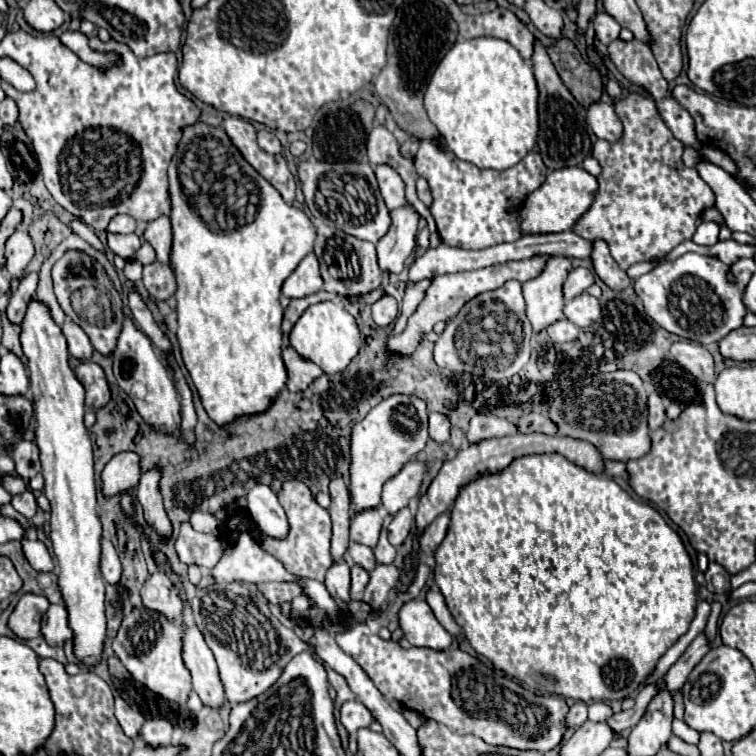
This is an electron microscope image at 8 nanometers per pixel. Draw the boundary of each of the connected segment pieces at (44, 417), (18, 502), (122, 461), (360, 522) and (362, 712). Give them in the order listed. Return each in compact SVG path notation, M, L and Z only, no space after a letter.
M32 300L22 322L22 348L28 356L34 414L38 422L36 444L40 448L44 494L50 500L50 540L58 560L58 586L68 610L68 626L74 632L74 656L86 666L98 666L106 638L104 578L100 572L102 524L96 500L92 442L84 426L84 386L68 366L68 346L62 330L50 318L48 306Z
M26 490L22 494L12 496L12 502L10 504L14 506L14 510L18 510L26 518L32 518L36 514L36 510L38 510L38 504L36 504L36 498L34 498L32 490Z
M134 452L116 454L102 472L102 492L114 496L120 490L138 486L140 482L140 458Z
M376 508L362 510L362 512L352 516L350 540L374 548L376 542L378 542L378 536L380 536L380 528L382 528L382 514L380 514L380 510L376 510Z
M358 700L346 702L340 710L340 722L346 726L350 734L354 734L358 728L368 728L374 720L374 714Z

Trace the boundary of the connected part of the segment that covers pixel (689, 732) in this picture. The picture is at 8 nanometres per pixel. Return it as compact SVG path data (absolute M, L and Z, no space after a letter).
M674 720L674 724L672 724L672 732L678 736L678 738L682 738L684 742L688 742L688 744L698 744L698 732L696 730L692 730L684 720Z

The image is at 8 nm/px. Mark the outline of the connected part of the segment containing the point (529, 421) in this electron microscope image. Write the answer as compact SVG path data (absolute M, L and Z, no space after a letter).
M528 412L528 414L520 416L520 418L516 420L516 426L518 426L518 430L524 432L524 434L528 434L528 432L542 432L542 434L548 434L548 436L558 434L556 424L554 424L548 416L538 414L538 412Z

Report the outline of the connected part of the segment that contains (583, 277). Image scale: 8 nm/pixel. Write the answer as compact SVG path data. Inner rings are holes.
M574 268L564 282L564 298L572 300L574 296L582 294L592 284L594 284L594 276L588 268Z

